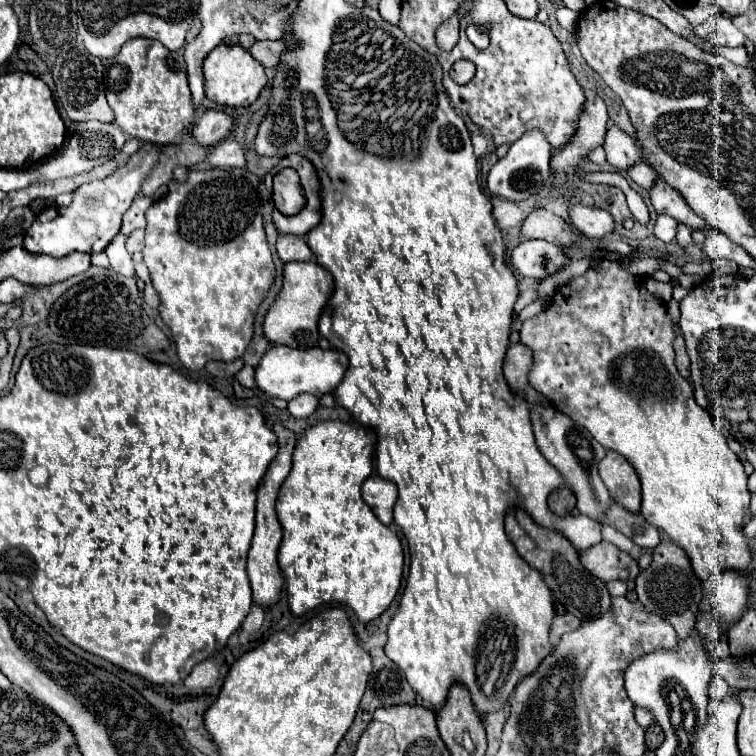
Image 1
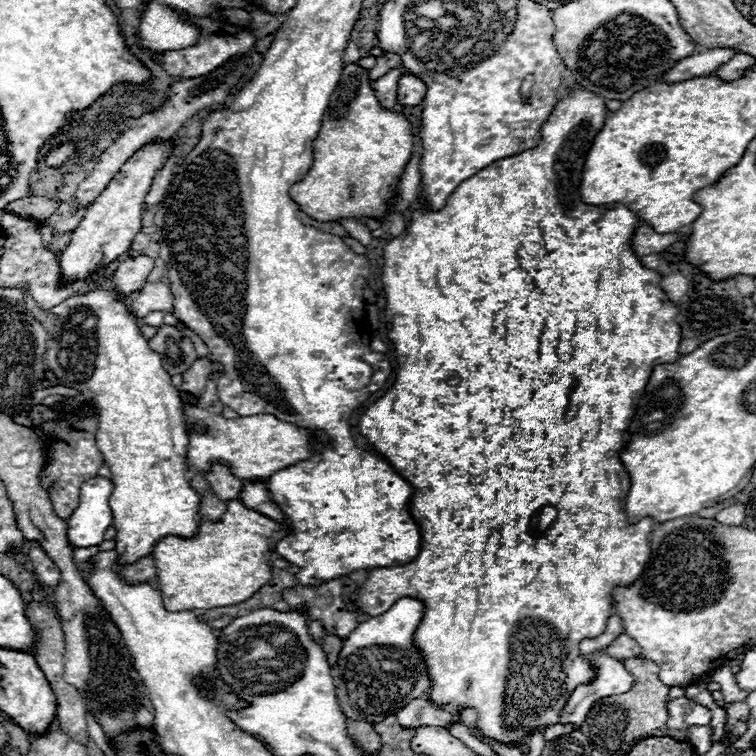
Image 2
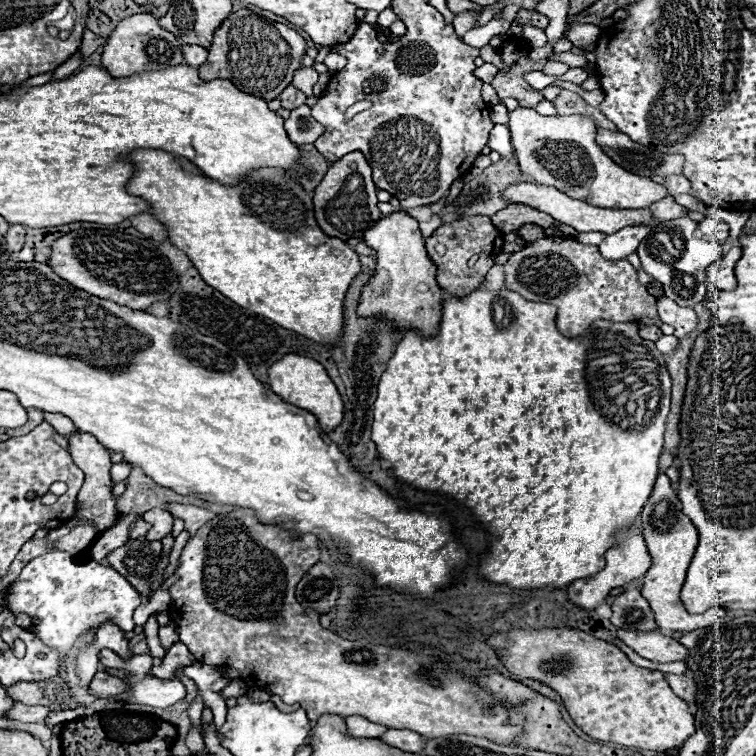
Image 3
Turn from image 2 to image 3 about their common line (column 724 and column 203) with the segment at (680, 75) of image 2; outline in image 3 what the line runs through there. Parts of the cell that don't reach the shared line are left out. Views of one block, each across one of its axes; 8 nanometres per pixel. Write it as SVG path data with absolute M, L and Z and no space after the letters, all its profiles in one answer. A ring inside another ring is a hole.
M182 44L182 56L184 56L186 64L198 68L200 64L206 62L208 50L206 48L200 48L200 46L194 46L194 44Z

